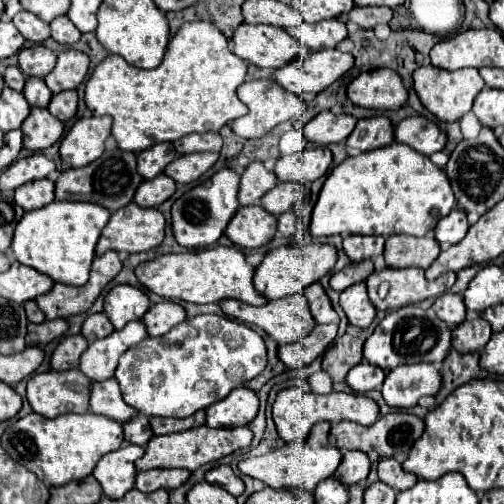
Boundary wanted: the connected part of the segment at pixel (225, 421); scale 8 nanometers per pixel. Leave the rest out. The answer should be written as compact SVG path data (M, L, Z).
M241 386L235 388L227 398L207 408L207 424L211 428L235 428L247 426L259 408L259 398L253 390Z

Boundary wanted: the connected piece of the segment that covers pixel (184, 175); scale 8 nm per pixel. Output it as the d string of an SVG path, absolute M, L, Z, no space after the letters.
M197 152L197 154L185 154L175 158L167 168L165 174L169 178L173 178L175 182L181 184L189 184L193 180L197 180L199 176L203 176L215 162L217 162L219 154L217 152Z

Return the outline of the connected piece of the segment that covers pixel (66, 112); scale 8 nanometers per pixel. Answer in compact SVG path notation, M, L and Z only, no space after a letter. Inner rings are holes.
M67 90L67 92L53 94L51 104L49 104L49 112L55 118L59 118L61 122L71 120L77 114L77 92L75 90Z

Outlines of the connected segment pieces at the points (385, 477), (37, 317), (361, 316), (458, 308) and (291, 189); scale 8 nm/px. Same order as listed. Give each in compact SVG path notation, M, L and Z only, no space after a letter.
M381 458L379 480L385 482L387 486L395 488L395 492L401 492L401 490L409 490L411 486L415 486L417 476L405 472L395 458Z
M35 300L25 302L25 314L27 314L27 320L35 322L35 324L41 324L45 320L45 314L39 310L39 306L37 306Z
M365 282L353 284L347 290L343 290L339 296L339 304L341 304L343 312L347 314L349 322L359 328L367 328L373 322L375 312L377 312L367 296Z
M445 292L441 294L435 304L433 304L433 310L435 314L447 322L449 326L457 326L465 320L465 314L467 314L467 308L463 304L463 296L461 294L453 294L453 292Z
M279 182L273 190L269 190L269 194L265 194L261 198L261 206L273 214L273 216L279 216L287 210L291 210L299 200L301 200L301 186L295 184L295 182Z

